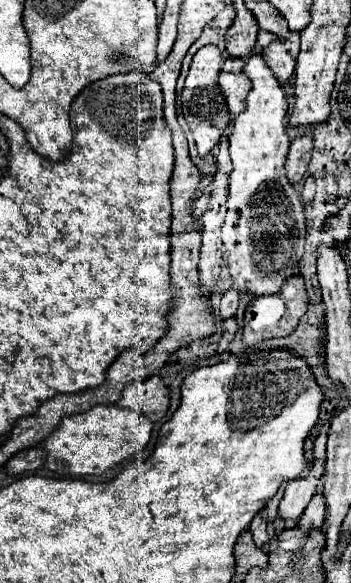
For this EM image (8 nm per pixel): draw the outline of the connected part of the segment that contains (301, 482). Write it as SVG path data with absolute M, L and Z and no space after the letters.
M329 421L321 425L321 431L317 433L317 439L313 443L313 465L305 477L299 477L287 483L283 501L279 505L279 515L287 523L297 523L299 517L303 515L305 507L309 505L311 497L317 491L319 479L325 471L325 441L327 441L327 431L329 431Z

